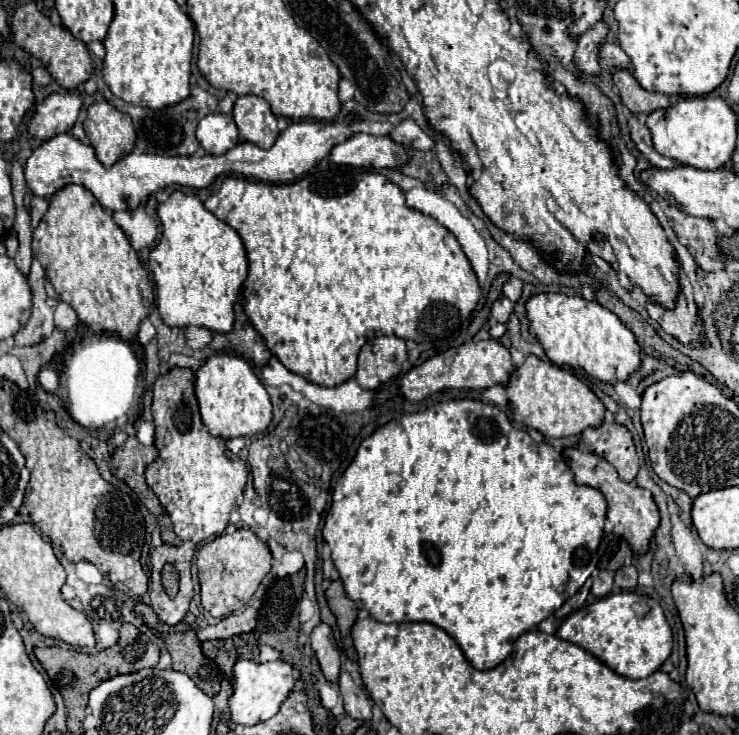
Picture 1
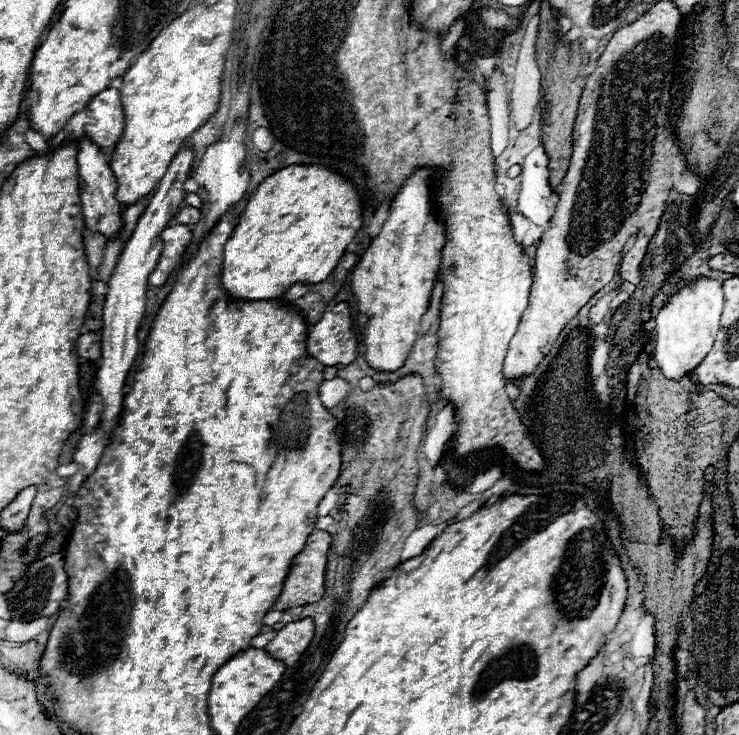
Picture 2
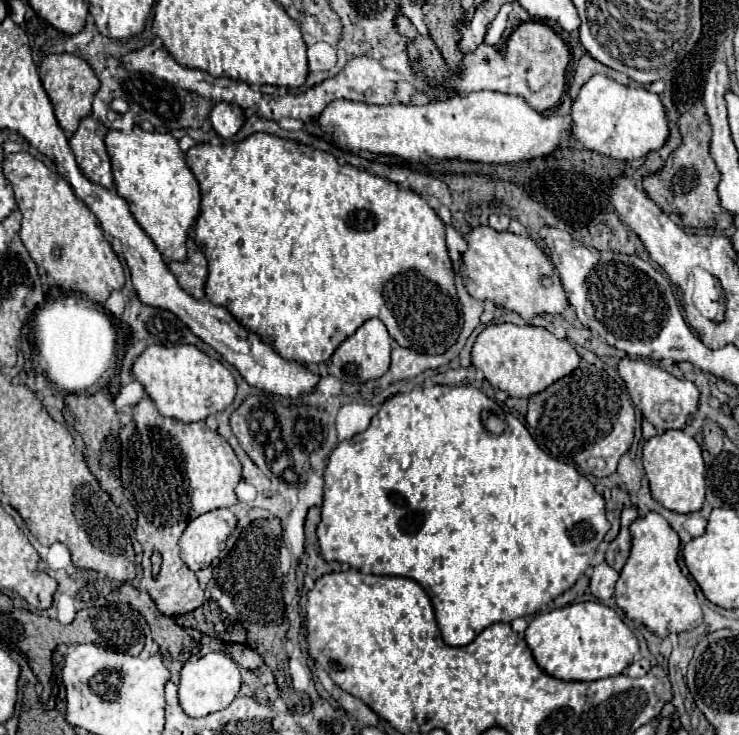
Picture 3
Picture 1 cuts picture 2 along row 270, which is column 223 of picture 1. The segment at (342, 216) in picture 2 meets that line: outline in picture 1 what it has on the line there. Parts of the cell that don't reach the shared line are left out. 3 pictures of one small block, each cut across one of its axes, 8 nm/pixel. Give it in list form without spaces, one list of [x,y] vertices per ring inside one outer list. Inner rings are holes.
[[[180,190],[172,192],[166,202],[160,202],[156,206],[156,214],[162,224],[162,236],[158,244],[150,250],[148,262],[154,274],[154,282],[156,282],[158,312],[162,320],[168,326],[178,326],[178,328],[194,324],[194,326],[204,326],[212,332],[230,332],[234,324],[232,306],[248,274],[246,250],[244,250],[240,236],[236,234],[234,228],[230,228],[226,222],[218,220],[212,212],[208,212],[198,196],[182,194]]]

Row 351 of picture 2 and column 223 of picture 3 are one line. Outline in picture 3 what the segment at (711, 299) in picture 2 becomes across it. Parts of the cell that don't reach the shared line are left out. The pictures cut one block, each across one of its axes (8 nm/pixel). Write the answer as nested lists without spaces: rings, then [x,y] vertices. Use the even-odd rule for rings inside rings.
[[[210,652],[196,662],[188,662],[182,668],[182,678],[178,684],[178,698],[182,710],[192,718],[202,718],[212,712],[220,712],[230,706],[230,702],[238,696],[242,684],[238,664],[224,652]]]

